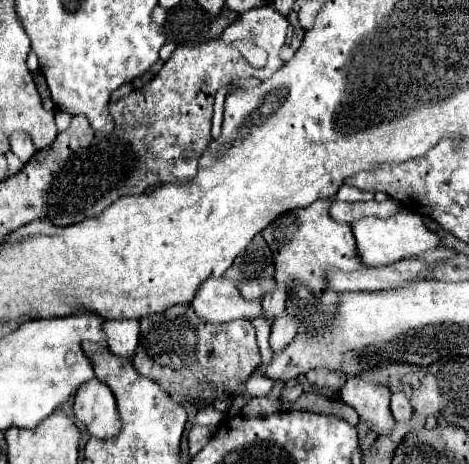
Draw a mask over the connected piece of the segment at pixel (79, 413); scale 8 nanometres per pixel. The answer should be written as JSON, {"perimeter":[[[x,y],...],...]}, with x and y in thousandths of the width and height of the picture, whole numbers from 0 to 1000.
{"perimeter":[[[192,817],[171,830],[158,856],[162,903],[183,916],[188,933],[209,946],[230,946],[247,938],[256,920],[247,860],[226,825],[213,817]]]}

